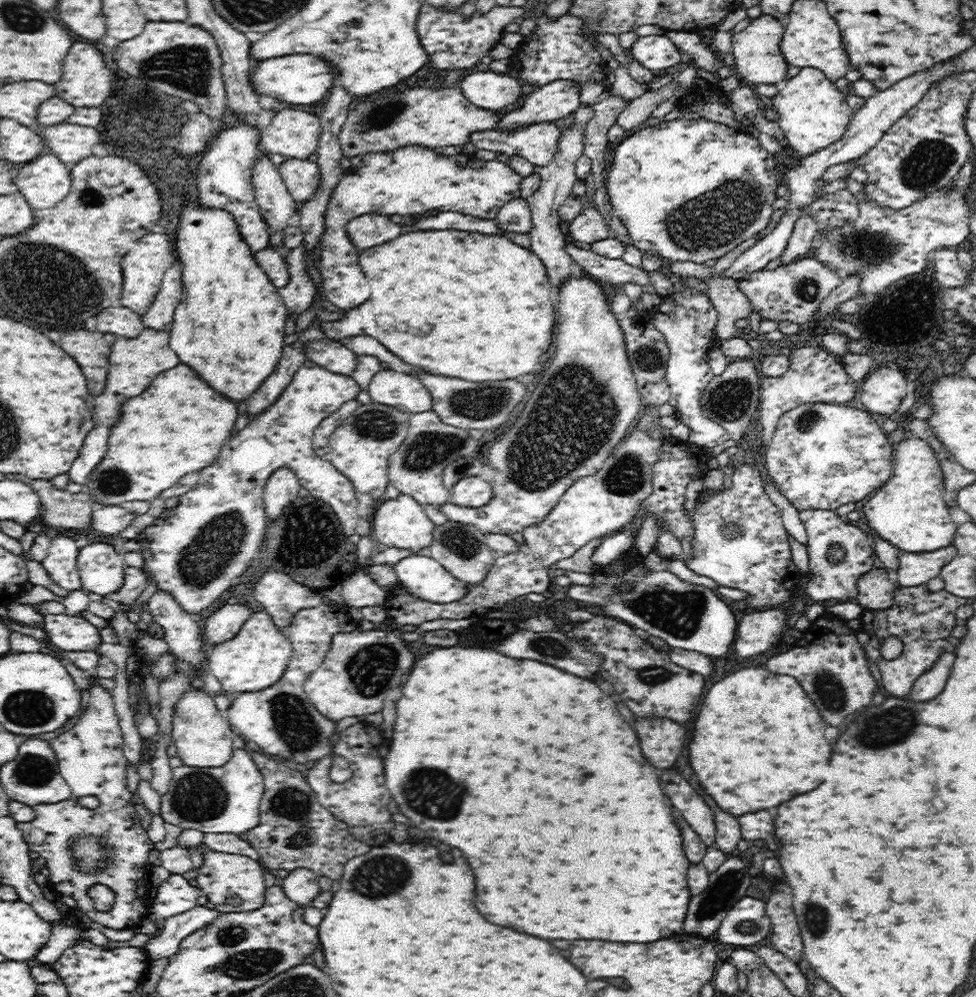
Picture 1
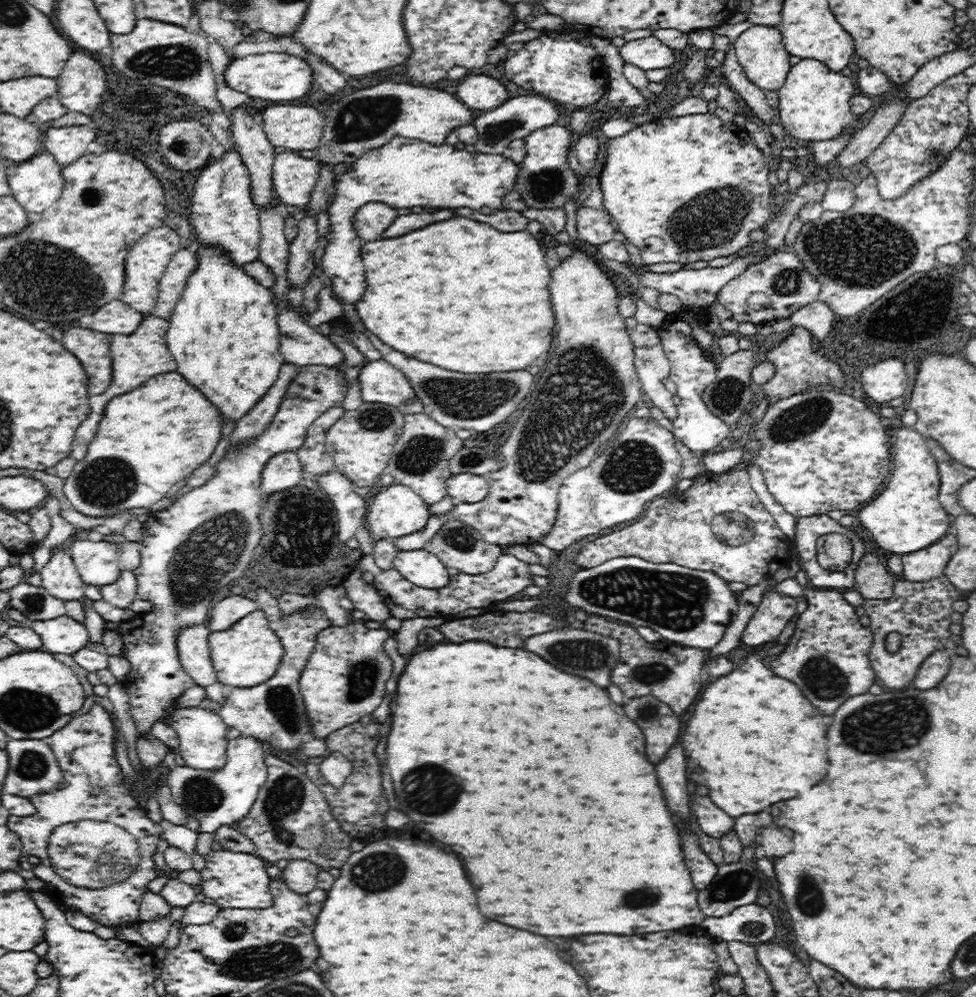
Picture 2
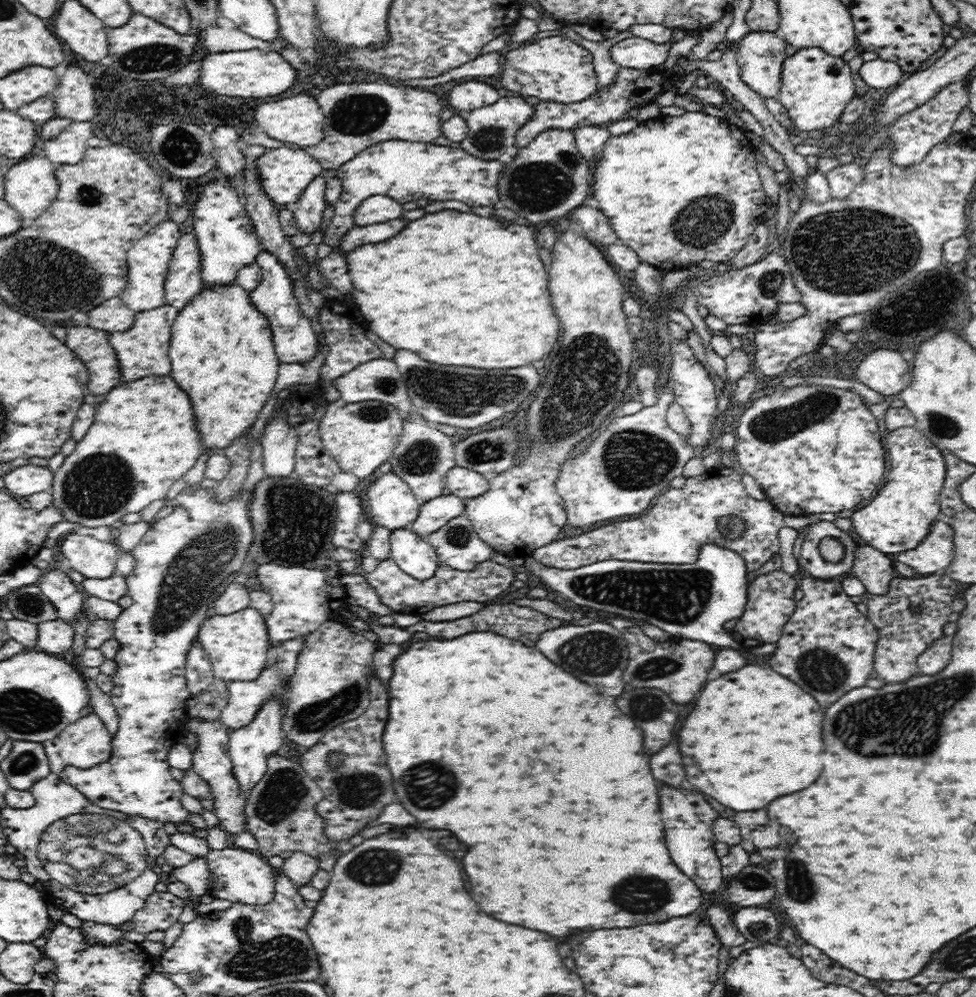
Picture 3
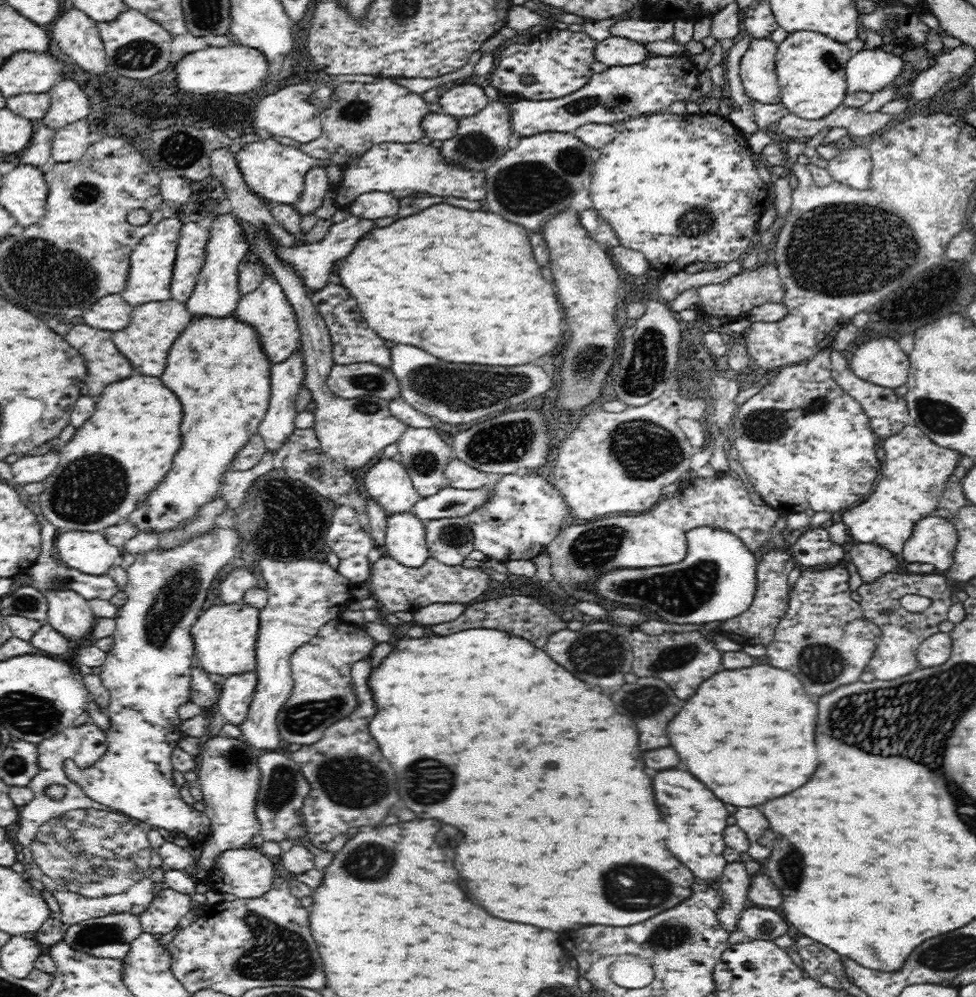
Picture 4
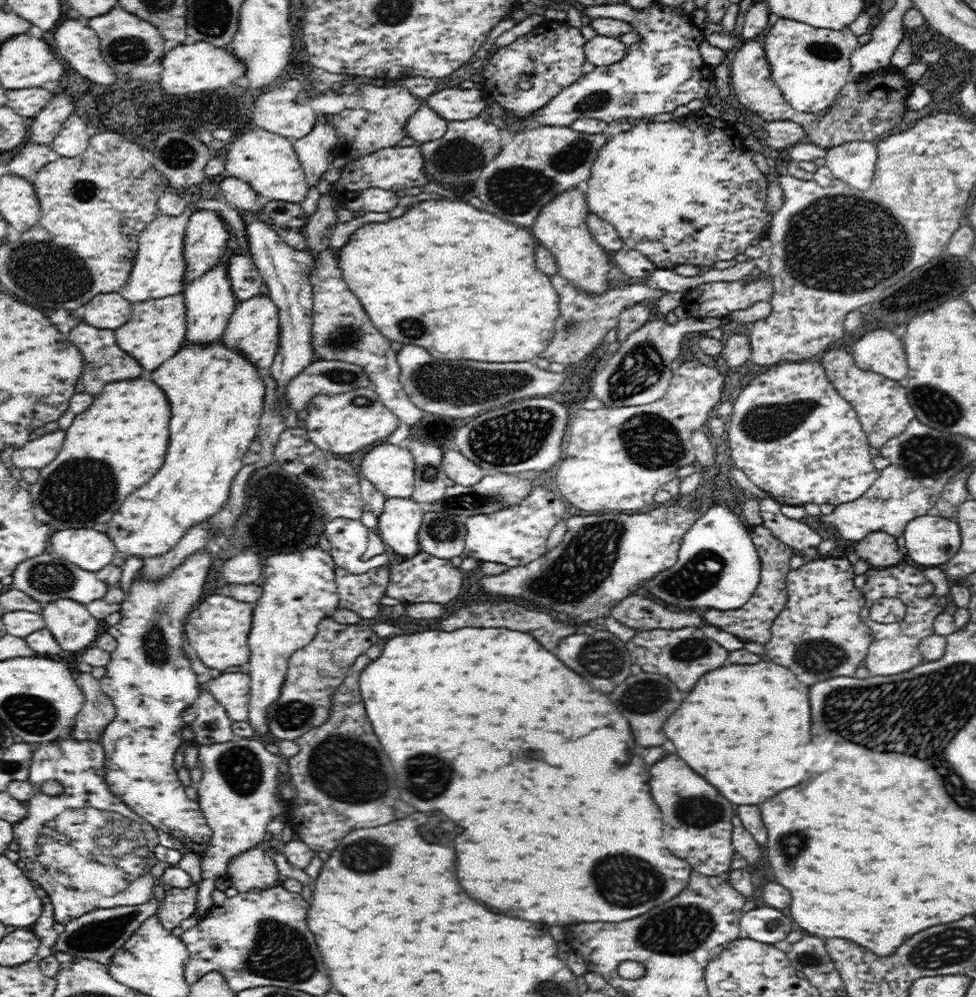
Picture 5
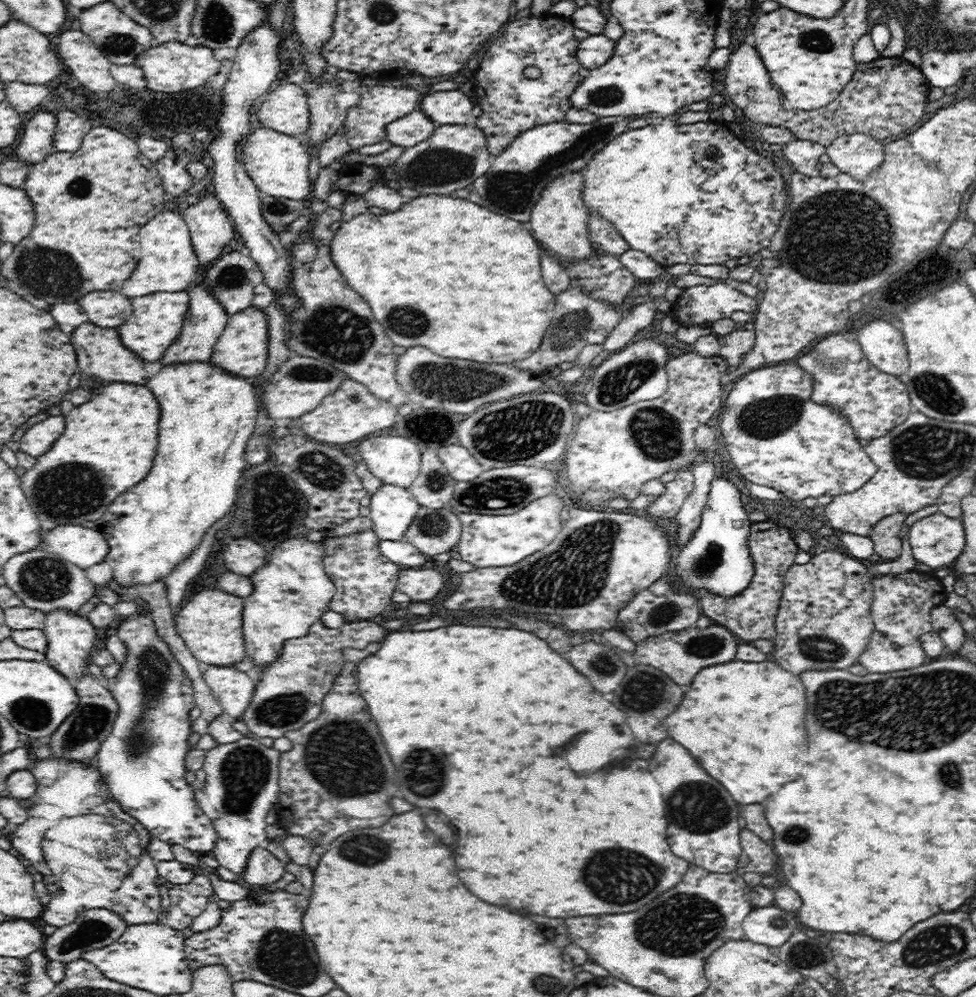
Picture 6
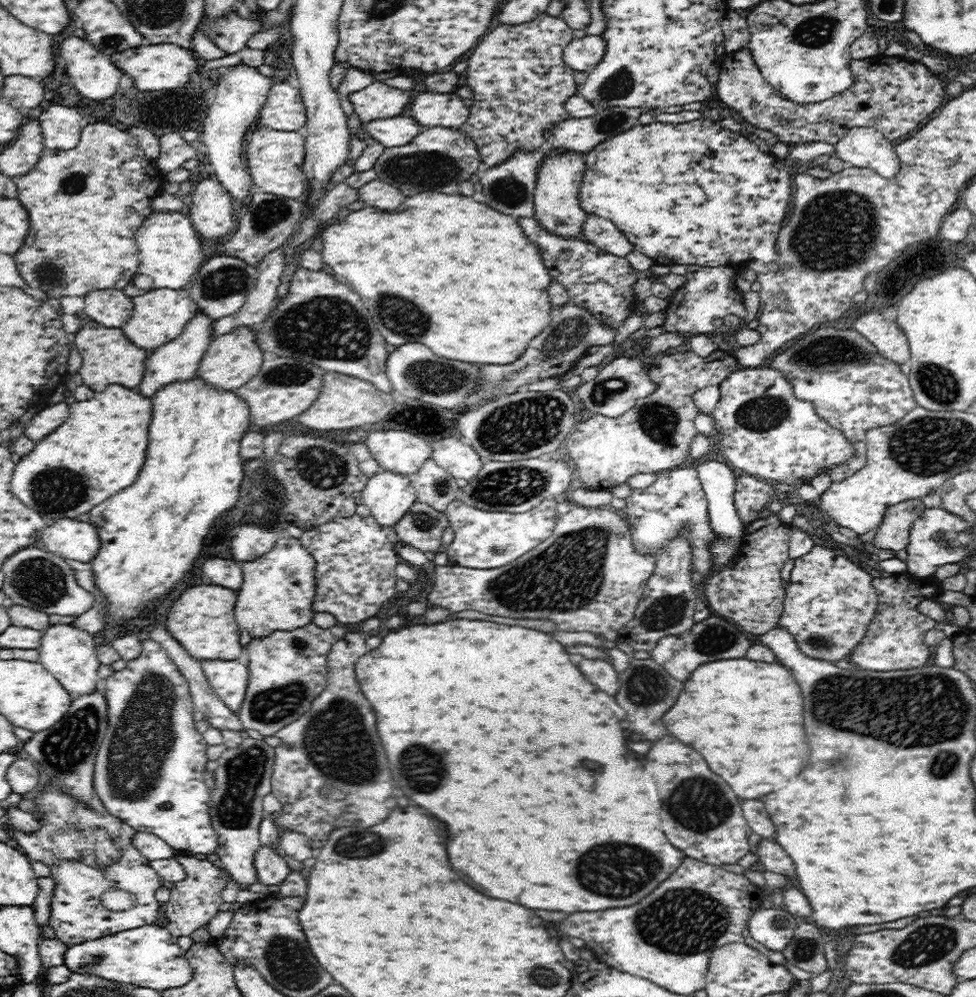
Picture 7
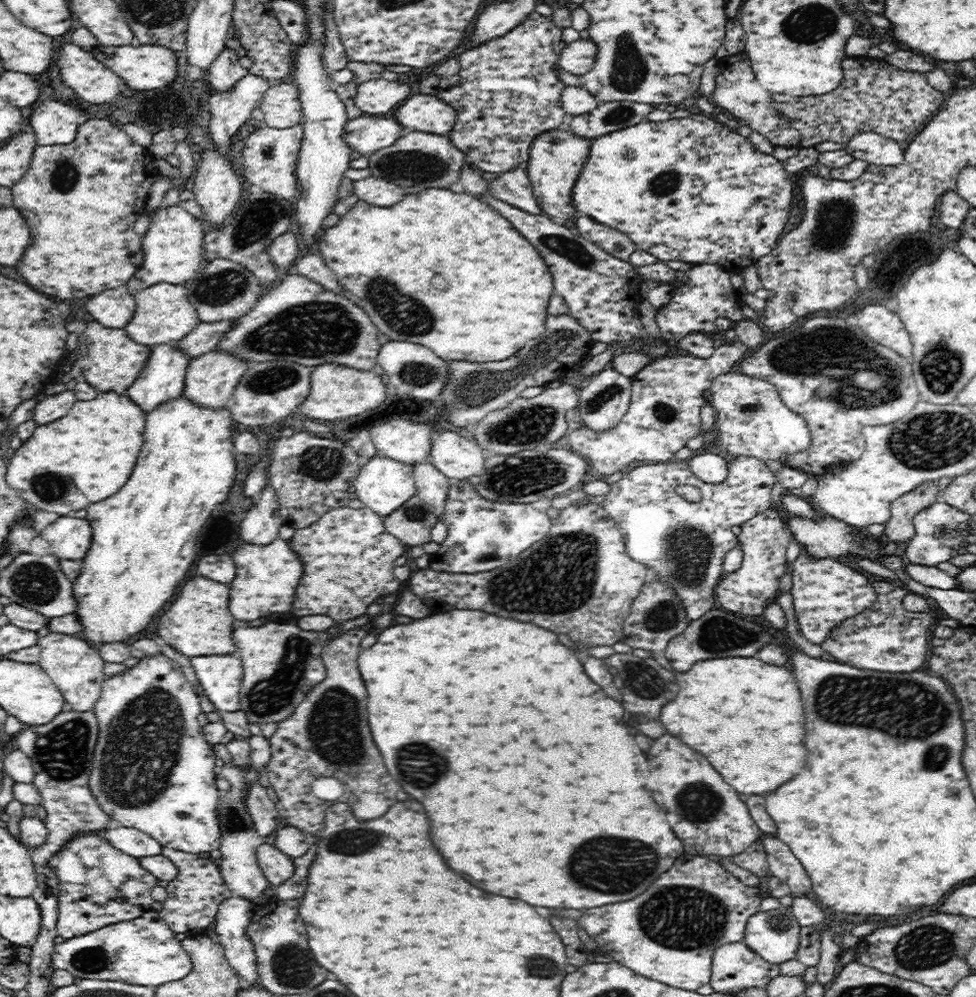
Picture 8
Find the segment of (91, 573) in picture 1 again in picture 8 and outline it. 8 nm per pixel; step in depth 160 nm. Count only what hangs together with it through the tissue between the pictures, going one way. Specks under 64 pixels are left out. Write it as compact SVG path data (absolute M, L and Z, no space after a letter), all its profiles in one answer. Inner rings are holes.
M60 516L56 522L42 530L42 538L48 541L52 552L59 560L84 560L92 544L92 528L86 519Z

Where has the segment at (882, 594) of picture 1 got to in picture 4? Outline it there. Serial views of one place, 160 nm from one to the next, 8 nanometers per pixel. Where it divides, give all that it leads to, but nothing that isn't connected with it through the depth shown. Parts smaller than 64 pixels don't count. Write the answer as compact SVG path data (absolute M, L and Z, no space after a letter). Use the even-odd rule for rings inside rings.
M855 542L849 549L851 562L856 566L863 584L874 584L876 580L898 568L895 553L886 551L880 546Z

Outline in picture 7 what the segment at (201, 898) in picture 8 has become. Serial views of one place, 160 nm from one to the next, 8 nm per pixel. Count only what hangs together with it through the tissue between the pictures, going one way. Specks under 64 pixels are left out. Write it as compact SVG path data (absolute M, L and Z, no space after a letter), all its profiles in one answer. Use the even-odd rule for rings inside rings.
M176 853L174 857L184 867L187 875L184 880L174 883L170 898L162 904L161 909L168 918L167 929L172 936L190 936L194 930L208 924L216 912L220 912L223 903L220 892L226 888L229 875L223 868L214 866L211 858L204 860L183 853Z

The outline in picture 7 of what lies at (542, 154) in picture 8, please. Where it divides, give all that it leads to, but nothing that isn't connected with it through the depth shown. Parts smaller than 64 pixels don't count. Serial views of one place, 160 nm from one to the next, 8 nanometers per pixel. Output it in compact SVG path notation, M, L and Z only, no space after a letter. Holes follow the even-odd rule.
M568 151L554 153L541 164L533 192L533 217L546 231L568 239L582 238L582 227L587 216L578 204L578 190L583 184L584 168L584 156Z

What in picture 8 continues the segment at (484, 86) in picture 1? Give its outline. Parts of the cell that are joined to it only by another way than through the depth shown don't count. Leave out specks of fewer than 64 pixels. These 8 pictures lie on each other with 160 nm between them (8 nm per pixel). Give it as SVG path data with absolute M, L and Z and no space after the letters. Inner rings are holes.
M436 94L411 96L395 110L395 119L406 129L418 132L449 134L458 120L454 106Z

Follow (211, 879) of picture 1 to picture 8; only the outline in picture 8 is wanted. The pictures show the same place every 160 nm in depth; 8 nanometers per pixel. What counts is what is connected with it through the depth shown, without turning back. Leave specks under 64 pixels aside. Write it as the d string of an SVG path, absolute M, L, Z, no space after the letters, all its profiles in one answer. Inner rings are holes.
M266 842L257 848L257 863L270 886L282 884L294 874L293 857Z

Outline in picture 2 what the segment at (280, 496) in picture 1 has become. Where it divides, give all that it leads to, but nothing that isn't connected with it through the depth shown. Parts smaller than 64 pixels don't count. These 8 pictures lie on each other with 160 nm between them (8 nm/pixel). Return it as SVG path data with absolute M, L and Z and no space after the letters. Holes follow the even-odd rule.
M297 453L277 454L266 463L262 471L261 490L263 496L298 487L300 480L306 476Z

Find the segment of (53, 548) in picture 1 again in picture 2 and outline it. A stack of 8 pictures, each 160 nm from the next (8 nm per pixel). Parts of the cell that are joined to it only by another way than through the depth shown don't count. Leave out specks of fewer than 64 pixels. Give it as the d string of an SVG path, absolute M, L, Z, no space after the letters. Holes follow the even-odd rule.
M56 550L39 573L42 587L51 596L62 601L85 599L87 586L81 580L72 556L64 550Z

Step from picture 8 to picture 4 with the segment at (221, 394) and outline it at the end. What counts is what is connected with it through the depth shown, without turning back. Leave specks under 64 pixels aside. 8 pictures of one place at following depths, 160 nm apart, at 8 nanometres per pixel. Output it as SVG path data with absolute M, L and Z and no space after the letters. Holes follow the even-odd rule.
M263 262L258 263L258 268L261 272L260 284L252 292L241 295L233 314L242 322L253 324L253 327L258 330L261 345L265 349L270 362L281 363L283 360L288 360L296 351L302 351L301 329L297 324L297 316L293 306L277 278Z

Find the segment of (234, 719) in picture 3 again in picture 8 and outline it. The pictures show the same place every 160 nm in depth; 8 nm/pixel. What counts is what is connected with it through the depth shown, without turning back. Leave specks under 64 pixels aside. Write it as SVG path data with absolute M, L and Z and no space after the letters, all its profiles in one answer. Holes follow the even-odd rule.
M238 655L198 656L191 660L201 690L217 710L240 710L243 663Z

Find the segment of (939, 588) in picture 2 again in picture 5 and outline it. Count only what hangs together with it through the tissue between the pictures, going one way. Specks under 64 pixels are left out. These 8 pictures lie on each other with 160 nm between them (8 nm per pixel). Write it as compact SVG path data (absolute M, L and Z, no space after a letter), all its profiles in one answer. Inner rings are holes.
M896 565L883 569L869 568L866 572L866 584L860 590L864 597L864 604L858 614L871 628L874 640L866 655L863 666L872 672L872 676L894 676L908 672L915 666L923 663L918 644L922 639L934 634L933 622L936 616L941 615L948 606L946 596L932 596L935 584L918 568L909 565ZM880 598L900 598L907 607L905 617L897 623L878 623L868 617L868 610Z

